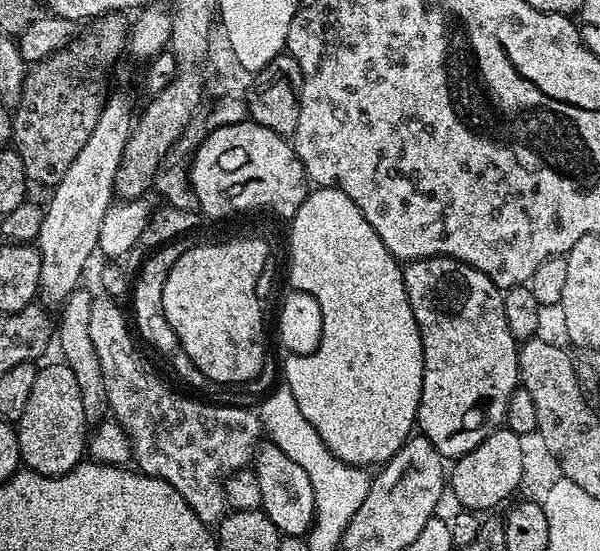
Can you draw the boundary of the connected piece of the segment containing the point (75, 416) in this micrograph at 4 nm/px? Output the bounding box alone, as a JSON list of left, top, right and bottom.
[16,364,88,477]

